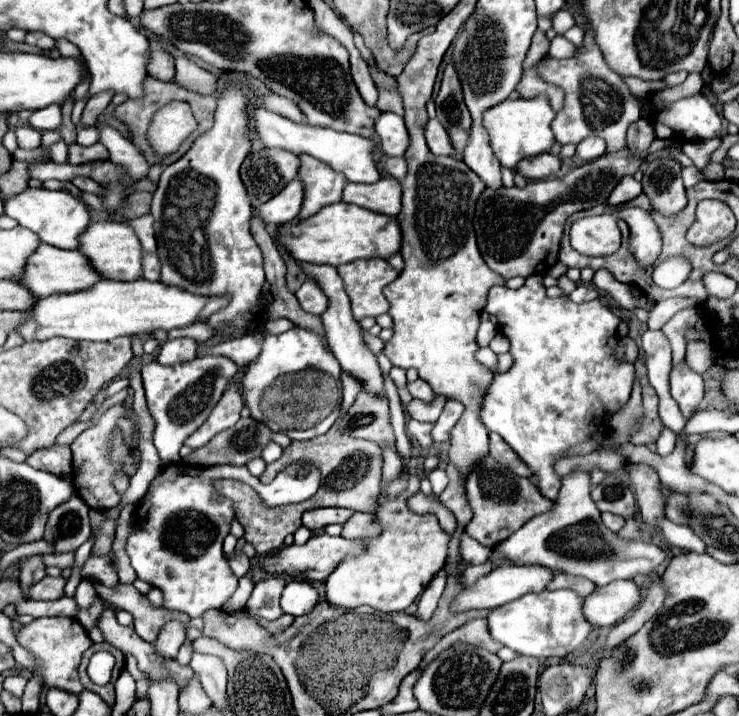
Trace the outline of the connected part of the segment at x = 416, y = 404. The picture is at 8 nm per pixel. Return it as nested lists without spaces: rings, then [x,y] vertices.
[[[437,396],[437,400],[433,400],[433,404],[425,404],[417,398],[413,398],[407,406],[405,406],[405,412],[409,418],[415,418],[419,422],[435,422],[445,406],[447,398],[445,396]]]

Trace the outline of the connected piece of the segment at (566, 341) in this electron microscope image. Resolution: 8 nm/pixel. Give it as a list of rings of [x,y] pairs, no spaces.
[[[543,274],[527,276],[525,284],[519,290],[511,290],[507,286],[493,286],[489,290],[485,310],[497,316],[499,330],[511,342],[515,364],[509,372],[497,374],[493,378],[481,406],[481,420],[487,430],[497,432],[533,470],[533,474],[539,476],[539,492],[545,498],[555,500],[561,484],[561,478],[553,472],[555,460],[563,454],[563,450],[593,436],[593,426],[599,418],[603,418],[607,412],[613,414],[625,406],[631,396],[635,368],[633,364],[619,364],[613,358],[617,346],[617,324],[621,322],[619,316],[615,316],[599,300],[573,304],[571,300],[549,298],[545,294],[541,278]]]

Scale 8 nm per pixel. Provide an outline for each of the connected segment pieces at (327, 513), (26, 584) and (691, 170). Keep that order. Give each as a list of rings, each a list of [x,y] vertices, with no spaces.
[[[317,508],[303,514],[303,526],[309,530],[319,530],[327,524],[343,524],[351,514],[353,510],[347,508]]]
[[[33,556],[33,558],[29,558],[21,568],[19,568],[19,584],[21,584],[21,592],[23,592],[23,598],[29,598],[29,588],[33,586],[33,584],[37,584],[43,576],[45,576],[45,572],[43,572],[43,562],[41,562],[41,558],[39,556]]]
[[[689,166],[689,168],[683,168],[683,182],[685,182],[685,188],[693,186],[693,184],[699,184],[705,180],[705,176],[695,168],[695,166]]]

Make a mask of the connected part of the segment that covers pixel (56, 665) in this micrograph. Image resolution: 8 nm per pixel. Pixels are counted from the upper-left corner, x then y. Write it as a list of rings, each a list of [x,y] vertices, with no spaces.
[[[35,618],[29,626],[23,626],[21,632],[17,634],[17,642],[29,650],[33,654],[33,658],[37,660],[37,676],[43,678],[43,686],[47,688],[65,688],[65,692],[73,692],[73,694],[81,694],[85,688],[77,676],[77,666],[81,662],[81,654],[93,644],[87,630],[75,620],[75,618]]]

